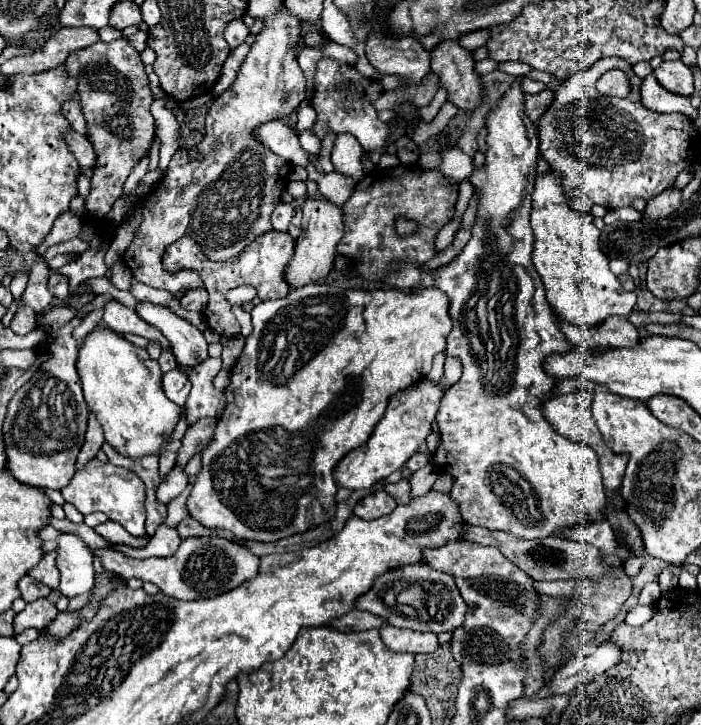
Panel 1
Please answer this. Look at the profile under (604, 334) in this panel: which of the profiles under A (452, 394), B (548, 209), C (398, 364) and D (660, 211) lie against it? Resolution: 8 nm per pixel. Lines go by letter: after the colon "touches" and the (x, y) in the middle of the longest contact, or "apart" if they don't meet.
A: touches (565, 335)
B: touches (594, 327)
C: apart
D: apart

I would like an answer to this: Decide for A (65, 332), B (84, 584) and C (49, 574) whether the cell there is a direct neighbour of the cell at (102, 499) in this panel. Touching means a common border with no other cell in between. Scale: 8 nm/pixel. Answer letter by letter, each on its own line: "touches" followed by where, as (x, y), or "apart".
A: touches (69, 481)
B: apart
C: apart

